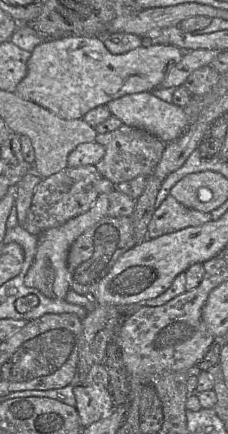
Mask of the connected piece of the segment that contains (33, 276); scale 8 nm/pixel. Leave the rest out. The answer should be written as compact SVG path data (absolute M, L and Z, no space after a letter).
M99 194L97 200L87 212L71 218L61 226L48 229L40 234L37 237L37 249L34 261L24 278L25 286L35 288L51 299L65 299L70 289L67 268L70 248L81 234L107 216L108 207L108 194Z

